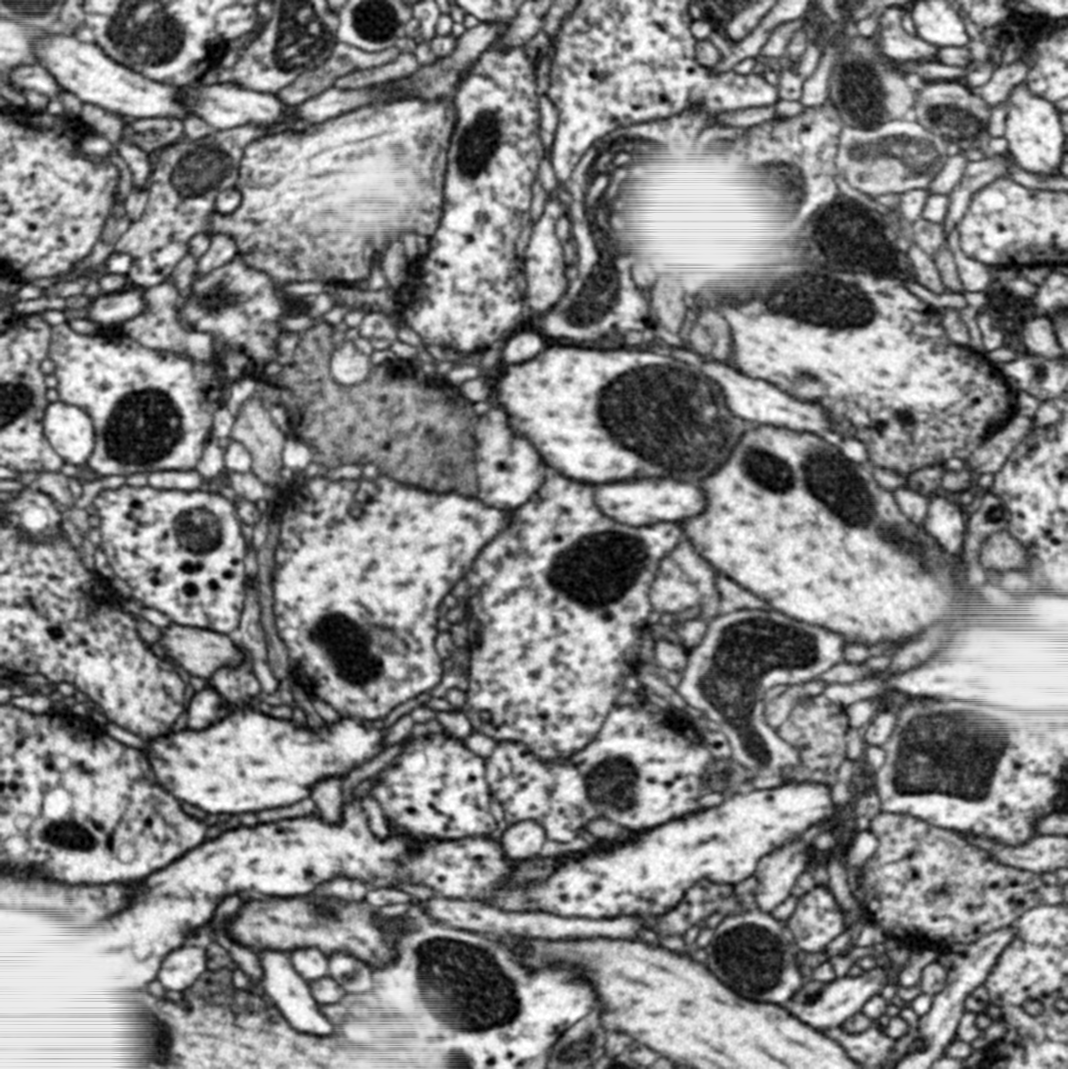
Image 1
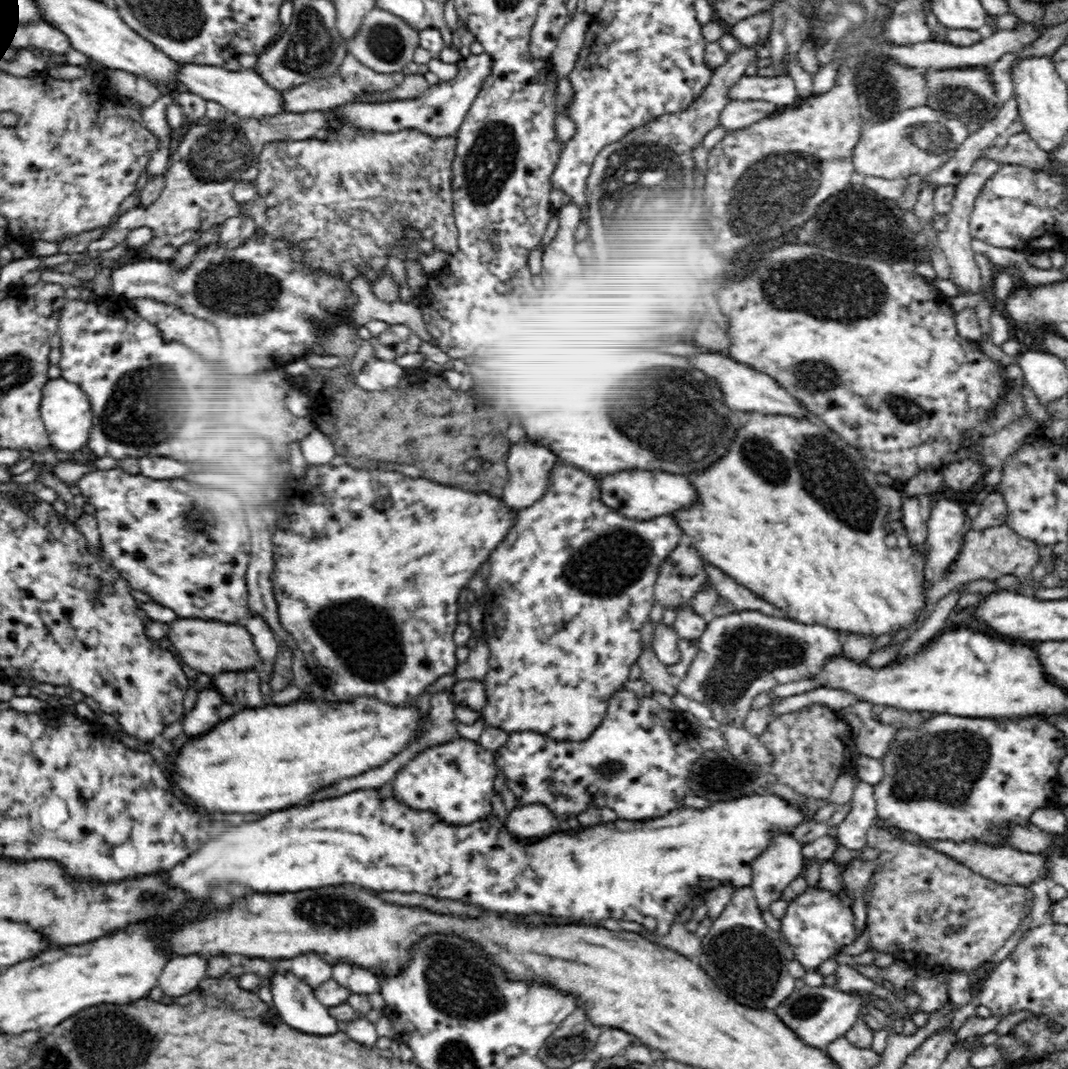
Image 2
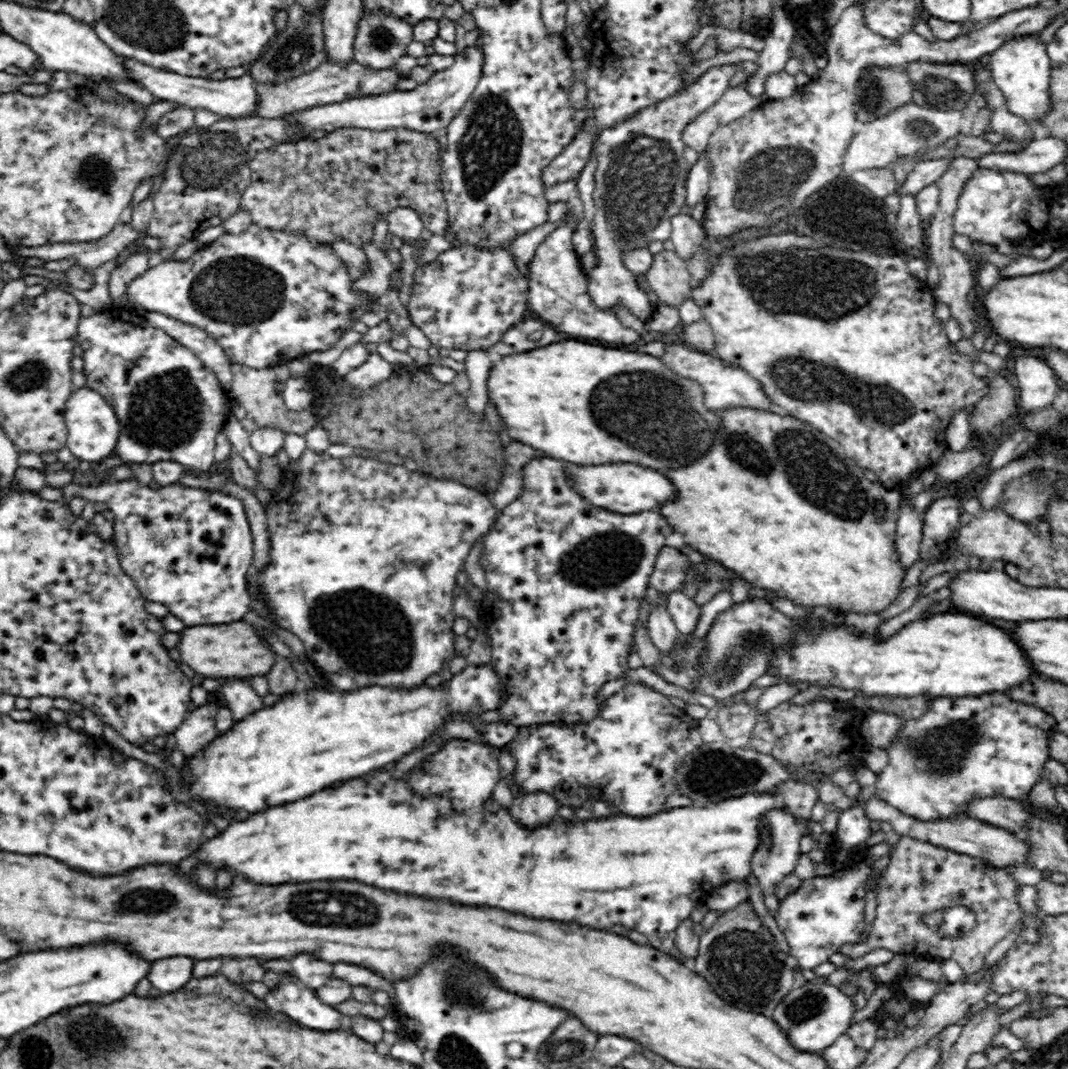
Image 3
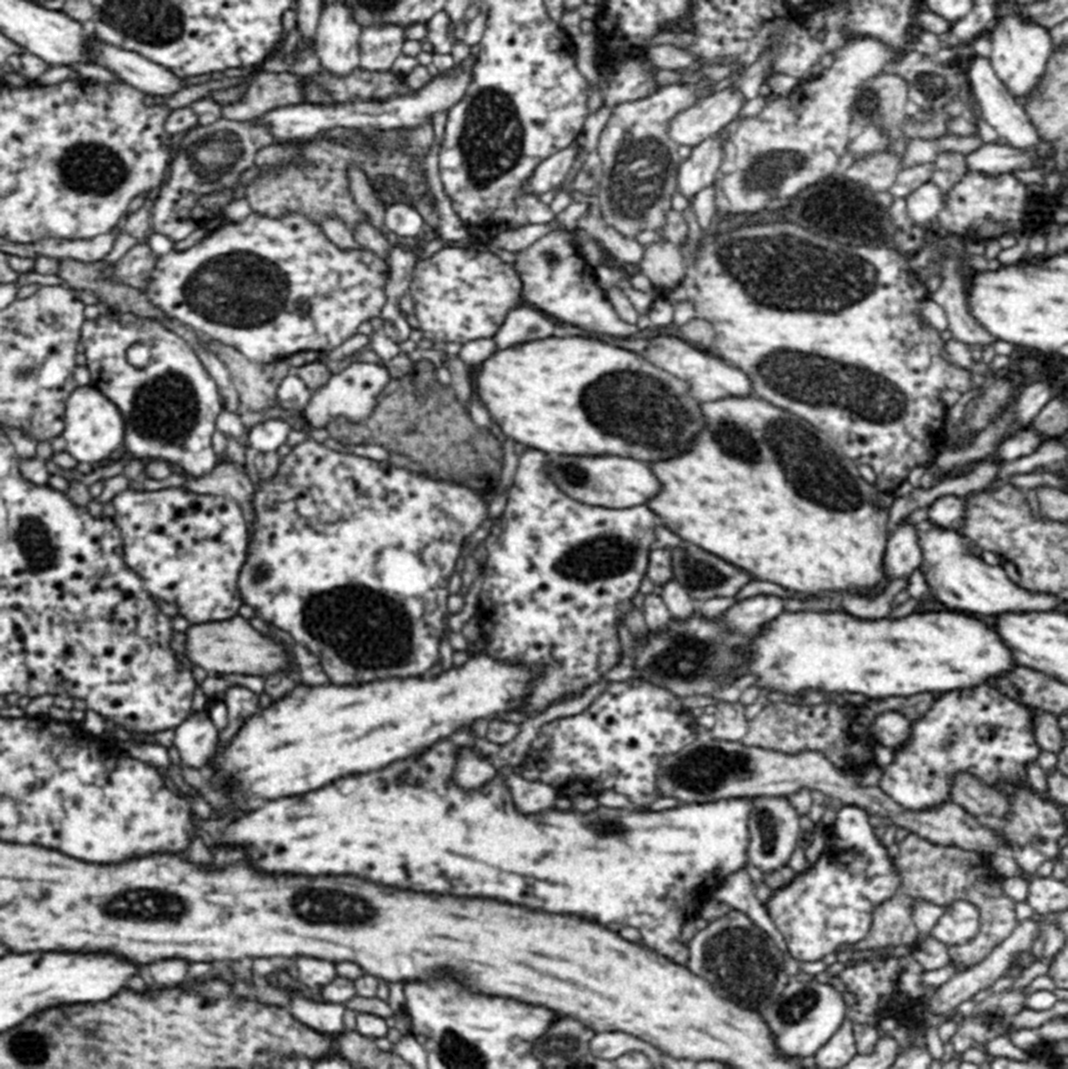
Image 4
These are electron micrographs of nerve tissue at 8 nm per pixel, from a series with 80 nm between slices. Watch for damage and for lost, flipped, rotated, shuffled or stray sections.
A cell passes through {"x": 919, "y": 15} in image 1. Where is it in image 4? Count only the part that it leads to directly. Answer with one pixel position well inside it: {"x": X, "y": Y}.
{"x": 952, "y": 2}

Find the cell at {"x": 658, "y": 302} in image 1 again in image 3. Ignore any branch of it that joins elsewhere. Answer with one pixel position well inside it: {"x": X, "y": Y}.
{"x": 669, "y": 278}

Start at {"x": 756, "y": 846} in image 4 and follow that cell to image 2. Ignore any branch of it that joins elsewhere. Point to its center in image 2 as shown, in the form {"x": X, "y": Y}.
{"x": 782, "y": 863}

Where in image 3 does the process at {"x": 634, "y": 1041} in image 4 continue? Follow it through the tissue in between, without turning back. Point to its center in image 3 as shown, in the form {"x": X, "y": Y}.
{"x": 610, "y": 1051}

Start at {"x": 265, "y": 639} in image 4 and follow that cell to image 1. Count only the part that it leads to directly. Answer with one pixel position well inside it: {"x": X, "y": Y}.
{"x": 199, "y": 652}

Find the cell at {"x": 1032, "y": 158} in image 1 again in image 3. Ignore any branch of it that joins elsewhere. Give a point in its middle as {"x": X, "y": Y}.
{"x": 1021, "y": 69}

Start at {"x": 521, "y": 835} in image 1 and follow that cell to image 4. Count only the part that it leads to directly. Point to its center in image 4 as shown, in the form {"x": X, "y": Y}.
{"x": 530, "y": 797}

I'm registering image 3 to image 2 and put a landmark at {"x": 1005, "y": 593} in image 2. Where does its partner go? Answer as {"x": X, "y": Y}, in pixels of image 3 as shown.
{"x": 998, "y": 581}

